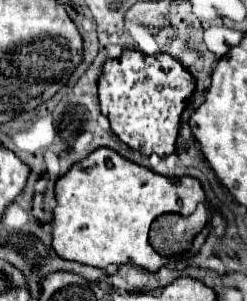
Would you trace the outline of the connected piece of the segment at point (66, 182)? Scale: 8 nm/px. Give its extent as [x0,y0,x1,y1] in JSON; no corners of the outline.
[52,148,206,272]

